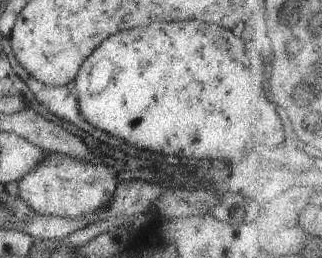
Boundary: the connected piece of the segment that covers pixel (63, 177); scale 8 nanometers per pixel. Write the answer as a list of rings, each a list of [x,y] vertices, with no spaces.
[[[47,153],[17,184],[18,197],[41,216],[62,219],[89,217],[95,220],[90,214],[109,203],[118,182],[116,172],[101,162],[90,163],[63,153]]]

